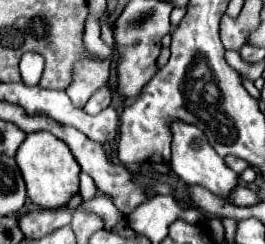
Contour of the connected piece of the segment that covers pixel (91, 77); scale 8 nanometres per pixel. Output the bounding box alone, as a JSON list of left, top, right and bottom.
[66,61,109,108]

